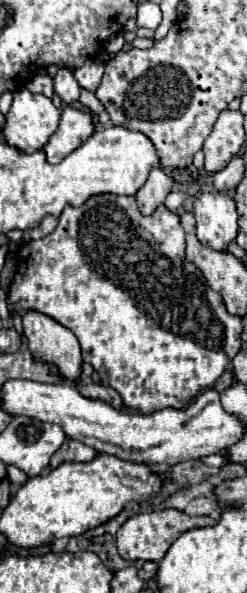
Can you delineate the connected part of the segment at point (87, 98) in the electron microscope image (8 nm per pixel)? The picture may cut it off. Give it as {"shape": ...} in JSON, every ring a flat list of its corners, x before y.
{"shape":[[82,90,82,94,80,94,80,102,84,104,84,106,88,106,90,110,94,110,96,114,100,114,102,110,104,110,104,106,100,104,100,100,92,94,92,92,86,92,86,90]]}

